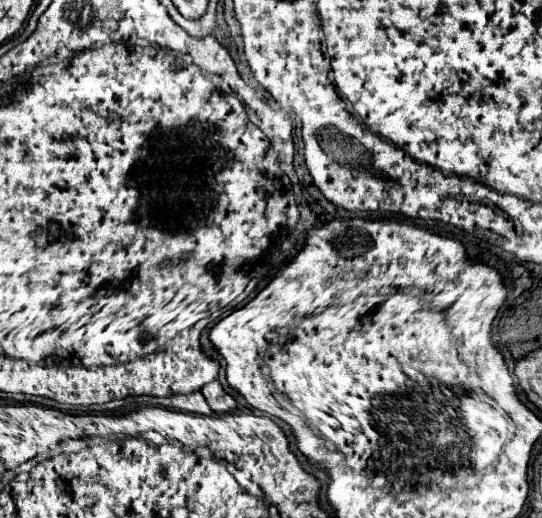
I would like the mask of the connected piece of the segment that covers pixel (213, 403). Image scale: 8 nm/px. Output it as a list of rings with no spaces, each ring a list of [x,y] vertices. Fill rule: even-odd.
[[[213,381],[213,383],[205,385],[201,389],[201,395],[205,397],[205,401],[211,407],[211,411],[217,413],[217,415],[225,415],[225,413],[231,413],[235,409],[235,399],[229,393],[223,391],[219,381]]]

